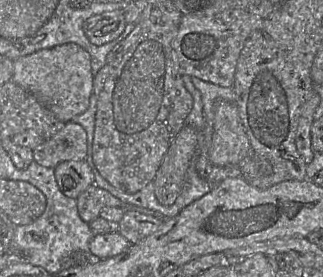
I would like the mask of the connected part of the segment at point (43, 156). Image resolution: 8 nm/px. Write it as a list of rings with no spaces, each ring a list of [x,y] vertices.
[[[70,121],[52,137],[33,149],[34,160],[44,167],[55,168],[64,161],[81,161],[87,156],[87,132]]]

